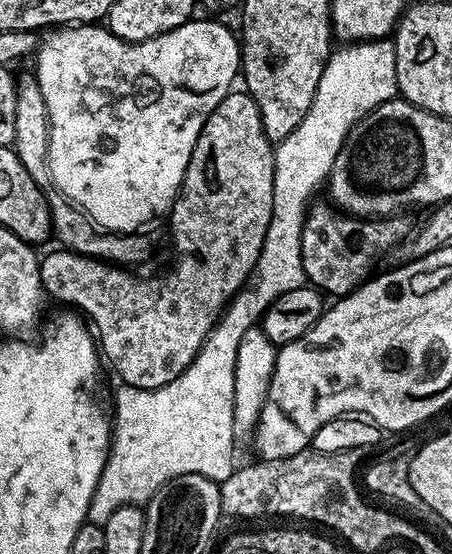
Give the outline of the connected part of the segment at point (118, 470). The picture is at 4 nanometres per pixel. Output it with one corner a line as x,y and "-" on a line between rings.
394,39
347,42
339,47
332,51
331,57
327,60
325,70
321,74
321,82
317,82
317,90
313,94
313,102
305,118
301,118
293,134
289,134
274,145
273,214
269,222
269,230
265,234
265,242
261,246
261,254
257,258
255,269
251,271
251,277
230,304
223,309
222,316
216,322
214,330
208,334
206,342
193,358
193,362
180,376
173,378
173,382
160,388
134,388
131,384
123,384
116,390
115,396
113,392
111,451
107,454
107,465
103,467
103,473
97,482
97,490
89,502
87,520
90,523
103,525
109,514
113,514
113,510
123,508
126,504
146,505
161,486
165,486
178,476
201,474
205,478
221,482
235,472
237,437
233,430
233,374
237,366
237,346
241,346
241,338
245,335
245,330
256,327
262,321
263,313
278,296
289,294
289,290
304,287
301,234
303,221
307,218
309,201
312,199
310,196
318,190
322,180
324,183
330,177
333,162
343,148
343,143
347,141
352,126
379,104
399,96

